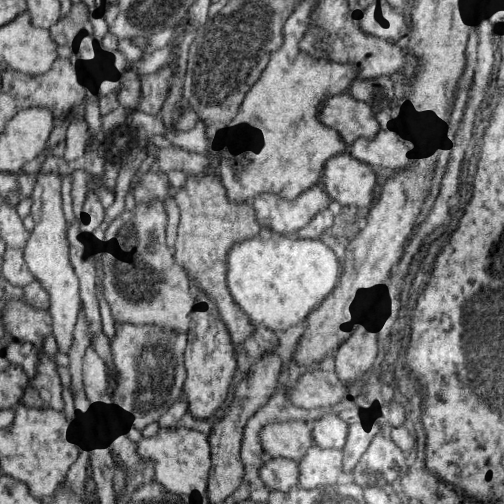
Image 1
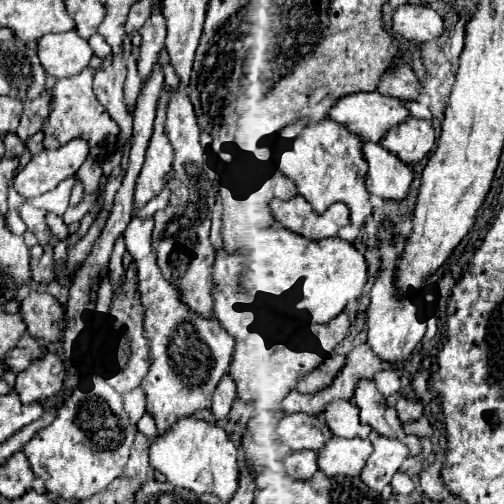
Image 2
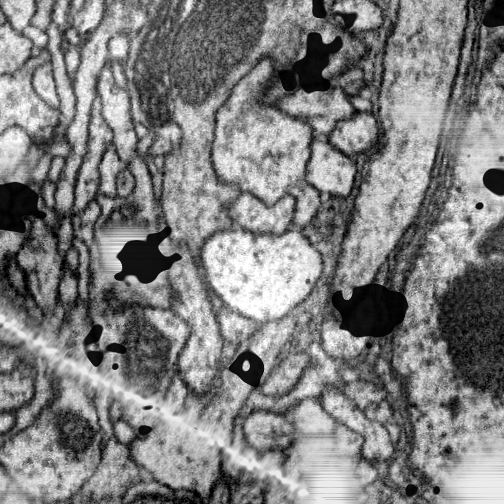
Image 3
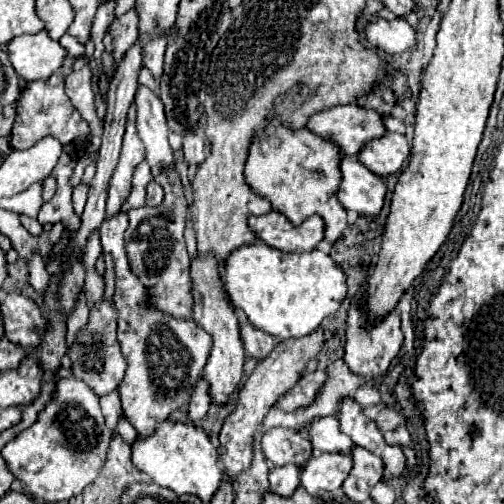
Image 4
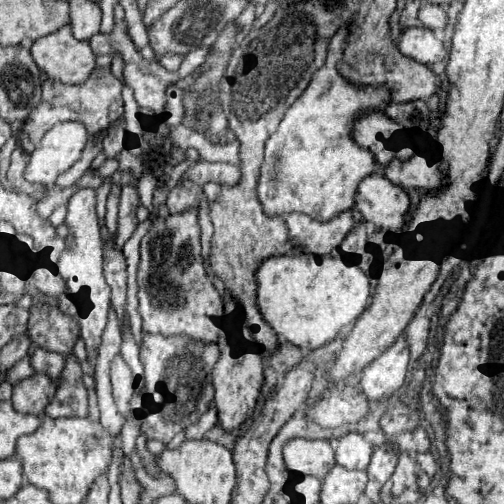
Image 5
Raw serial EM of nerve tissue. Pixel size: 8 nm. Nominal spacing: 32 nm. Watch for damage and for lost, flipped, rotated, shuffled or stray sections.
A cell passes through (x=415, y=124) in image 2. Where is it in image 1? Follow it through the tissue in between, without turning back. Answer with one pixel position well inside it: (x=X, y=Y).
(x=385, y=152)

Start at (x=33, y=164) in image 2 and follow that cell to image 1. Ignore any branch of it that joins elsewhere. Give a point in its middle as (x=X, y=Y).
(x=26, y=134)

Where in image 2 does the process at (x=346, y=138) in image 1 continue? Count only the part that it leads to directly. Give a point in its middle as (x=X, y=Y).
(x=368, y=115)

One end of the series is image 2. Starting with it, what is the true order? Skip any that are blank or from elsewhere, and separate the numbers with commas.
2, 4, 3, 5, 1

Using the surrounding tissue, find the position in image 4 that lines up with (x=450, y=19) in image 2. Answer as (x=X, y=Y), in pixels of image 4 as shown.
(x=420, y=30)

